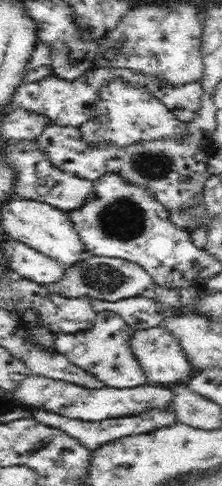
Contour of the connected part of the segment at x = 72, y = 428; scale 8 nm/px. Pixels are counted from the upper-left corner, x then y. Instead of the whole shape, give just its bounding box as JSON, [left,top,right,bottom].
[33,409,175,451]

